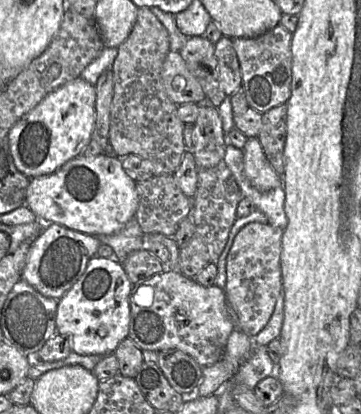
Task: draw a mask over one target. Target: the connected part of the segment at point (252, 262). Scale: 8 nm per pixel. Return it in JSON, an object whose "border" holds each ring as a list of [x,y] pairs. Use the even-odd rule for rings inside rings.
{"border":[[[253,222],[236,235],[227,256],[226,300],[234,316],[235,329],[256,336],[268,323],[282,290],[280,254],[283,230],[269,223]]]}

